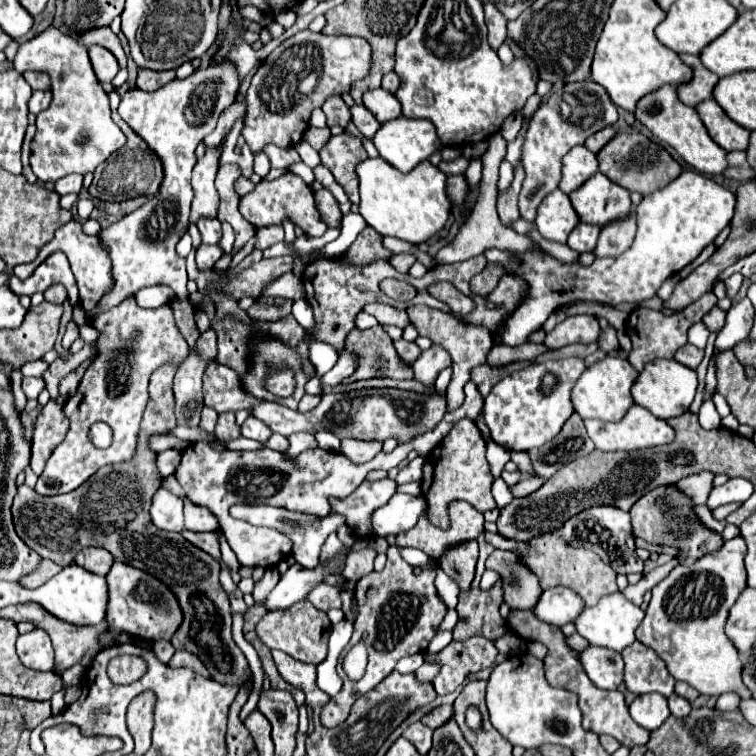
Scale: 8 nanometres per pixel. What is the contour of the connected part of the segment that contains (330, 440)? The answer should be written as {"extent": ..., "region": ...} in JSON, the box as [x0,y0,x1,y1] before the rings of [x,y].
{"extent":[314,430,340,452],"region":[[[320,430],[320,432],[314,432],[314,438],[318,440],[318,446],[322,450],[330,450],[330,452],[336,452],[338,446],[340,446],[340,440],[332,434],[328,434],[326,430]]]}

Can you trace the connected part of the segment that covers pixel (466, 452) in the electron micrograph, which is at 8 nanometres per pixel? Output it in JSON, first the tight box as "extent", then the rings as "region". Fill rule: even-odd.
{"extent":[422,418,496,530],"region":[[[468,418],[454,424],[448,436],[436,446],[436,450],[426,458],[424,478],[422,478],[422,494],[428,502],[428,520],[446,530],[450,520],[446,520],[446,508],[452,500],[466,500],[480,512],[496,508],[496,500],[490,492],[494,476],[490,472],[490,464],[486,460],[486,442],[476,428],[476,424]]]}

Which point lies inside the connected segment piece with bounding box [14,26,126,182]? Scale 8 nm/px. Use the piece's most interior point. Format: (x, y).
(75, 133)

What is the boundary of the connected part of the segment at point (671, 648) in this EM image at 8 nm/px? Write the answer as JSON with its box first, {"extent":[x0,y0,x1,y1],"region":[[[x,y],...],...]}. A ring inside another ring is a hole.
{"extent":[636,538,752,699],"region":[[[744,538],[728,540],[720,550],[696,560],[692,566],[678,564],[660,584],[652,588],[652,600],[646,608],[636,638],[654,648],[666,662],[676,680],[688,682],[700,694],[720,696],[722,692],[740,692],[742,699],[752,698],[751,691],[740,680],[740,654],[724,634],[730,608],[746,588]]]}

